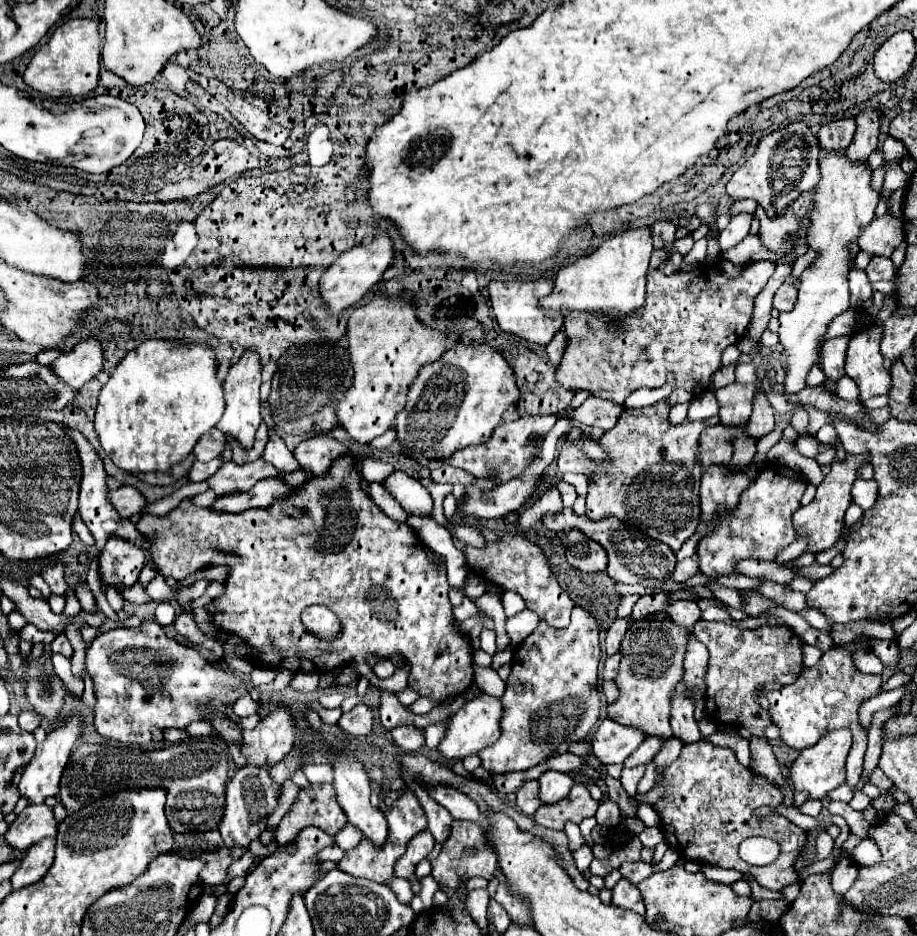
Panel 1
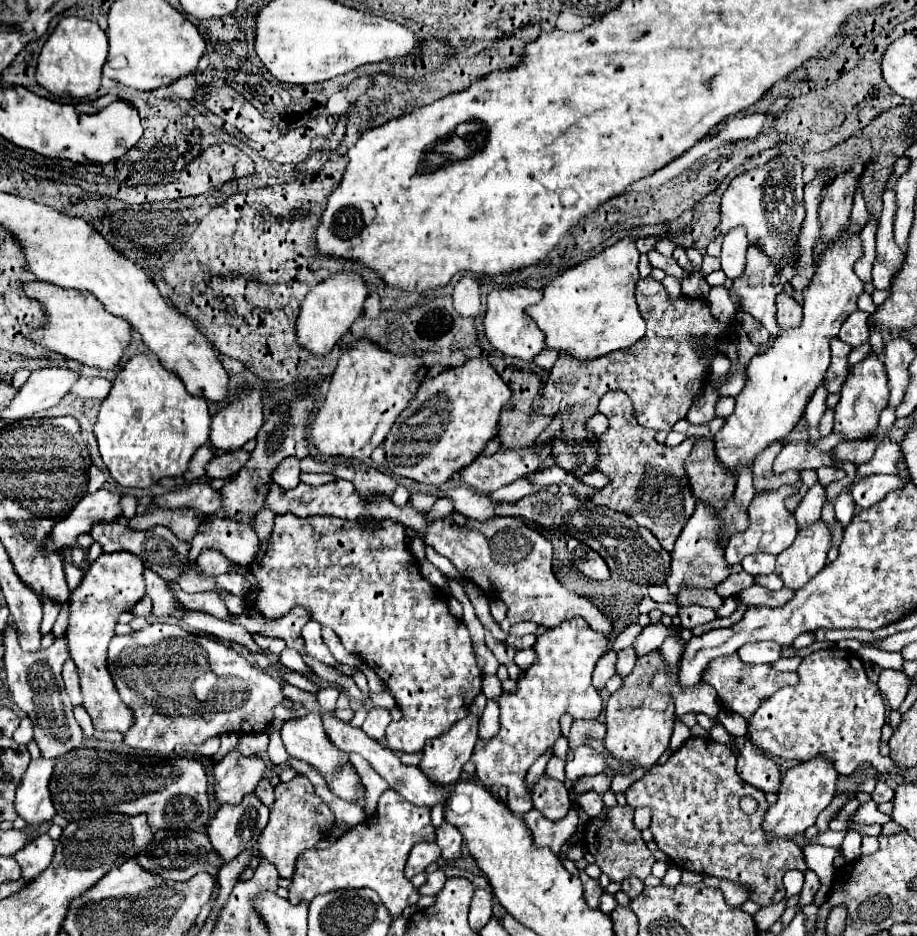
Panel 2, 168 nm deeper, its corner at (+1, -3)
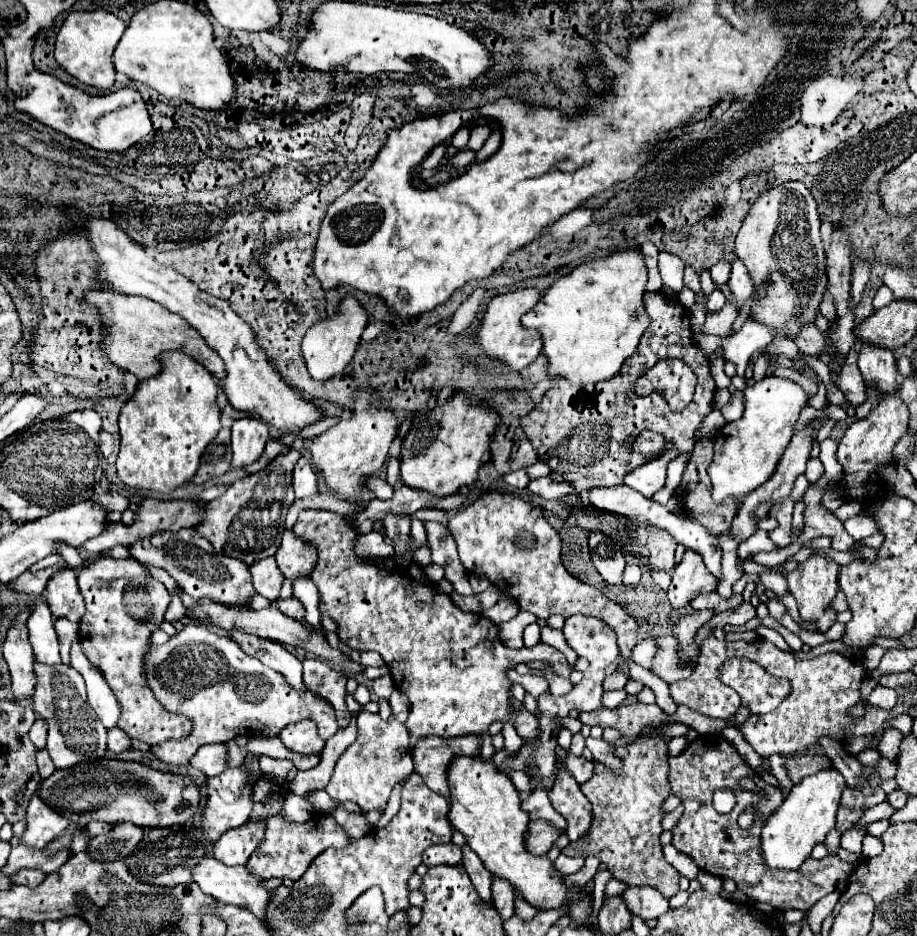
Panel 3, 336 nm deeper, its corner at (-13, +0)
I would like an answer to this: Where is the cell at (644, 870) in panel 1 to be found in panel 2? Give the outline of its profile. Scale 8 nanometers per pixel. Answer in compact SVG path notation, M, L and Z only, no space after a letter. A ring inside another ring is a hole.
M630 876L630 878L624 878L624 882L622 882L622 890L624 890L624 892L628 894L628 898L632 900L632 898L636 898L636 894L640 894L640 892L644 890L644 884L642 884L640 878Z

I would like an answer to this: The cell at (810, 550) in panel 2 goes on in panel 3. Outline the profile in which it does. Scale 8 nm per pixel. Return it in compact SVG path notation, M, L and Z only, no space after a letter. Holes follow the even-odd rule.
M812 555L804 563L800 563L800 567L796 571L786 575L788 585L790 585L790 593L798 603L798 613L800 613L802 623L812 621L816 633L826 633L836 623L838 613L830 607L830 603L834 601L834 597L838 593L838 567L840 565L828 557Z

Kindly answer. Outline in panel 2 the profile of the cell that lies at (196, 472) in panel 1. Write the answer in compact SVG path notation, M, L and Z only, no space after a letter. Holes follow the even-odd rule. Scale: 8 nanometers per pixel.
M234 450L234 452L224 452L216 458L212 458L206 466L206 478L208 480L216 480L216 478L228 478L232 474L236 474L246 460L250 458L250 454L246 450Z

